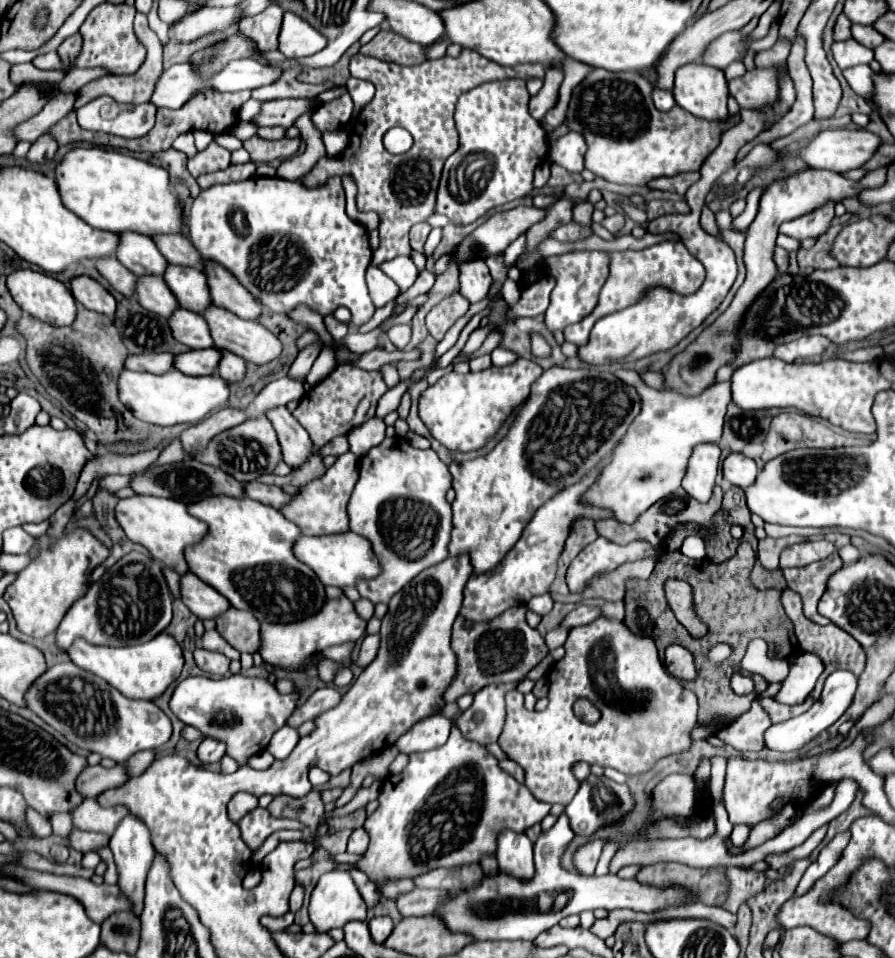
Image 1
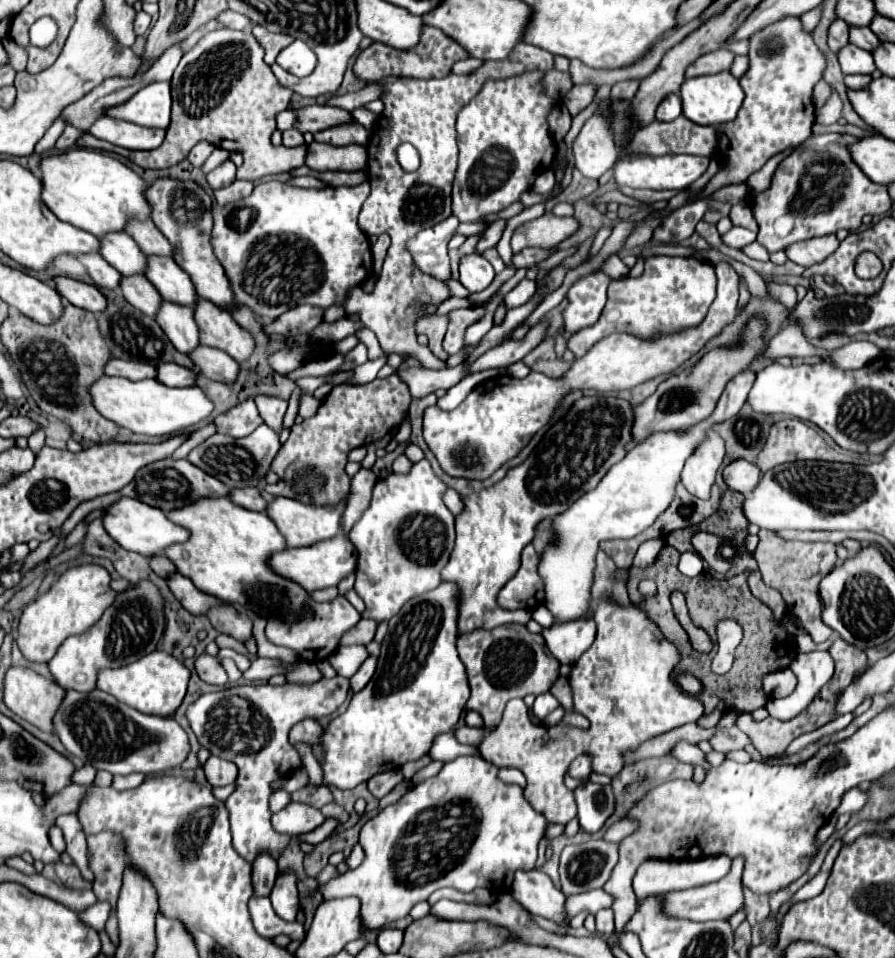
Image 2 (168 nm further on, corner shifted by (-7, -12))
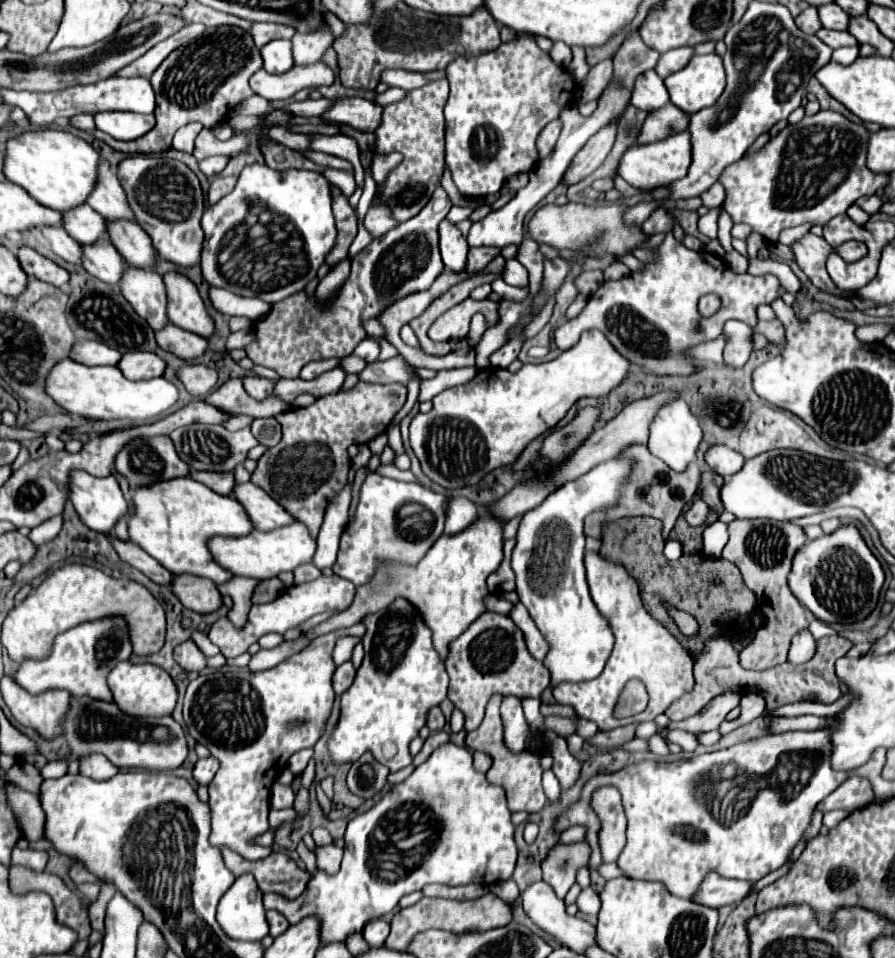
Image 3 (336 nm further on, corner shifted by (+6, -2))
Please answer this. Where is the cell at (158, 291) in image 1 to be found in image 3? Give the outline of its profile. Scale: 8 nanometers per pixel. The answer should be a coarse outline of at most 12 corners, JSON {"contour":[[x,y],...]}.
{"contour":[[104,239],[84,247],[84,269],[118,285],[126,261]]}

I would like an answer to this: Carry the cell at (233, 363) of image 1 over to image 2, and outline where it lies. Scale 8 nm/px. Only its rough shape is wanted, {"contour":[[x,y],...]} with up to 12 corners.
{"contour":[[199,345],[189,359],[213,381],[235,381],[237,361]]}

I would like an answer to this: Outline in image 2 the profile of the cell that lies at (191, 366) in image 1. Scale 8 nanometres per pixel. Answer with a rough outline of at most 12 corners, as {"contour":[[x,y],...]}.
{"contour":[[159,363],[157,381],[167,387],[195,385],[197,373]]}

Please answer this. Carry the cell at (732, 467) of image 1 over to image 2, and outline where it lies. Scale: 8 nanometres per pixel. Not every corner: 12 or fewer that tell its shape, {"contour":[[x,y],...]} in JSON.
{"contour":[[735,459],[723,469],[727,487],[749,495],[761,479],[757,465]]}

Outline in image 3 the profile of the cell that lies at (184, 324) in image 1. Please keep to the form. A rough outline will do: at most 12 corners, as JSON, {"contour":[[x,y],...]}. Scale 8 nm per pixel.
{"contour":[[128,267],[122,295],[160,331],[168,323],[162,275]]}

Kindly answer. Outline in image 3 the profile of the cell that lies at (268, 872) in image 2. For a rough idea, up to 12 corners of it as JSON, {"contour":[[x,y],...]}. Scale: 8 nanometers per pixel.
{"contour":[[254,875],[236,877],[218,903],[226,935],[268,935]]}

